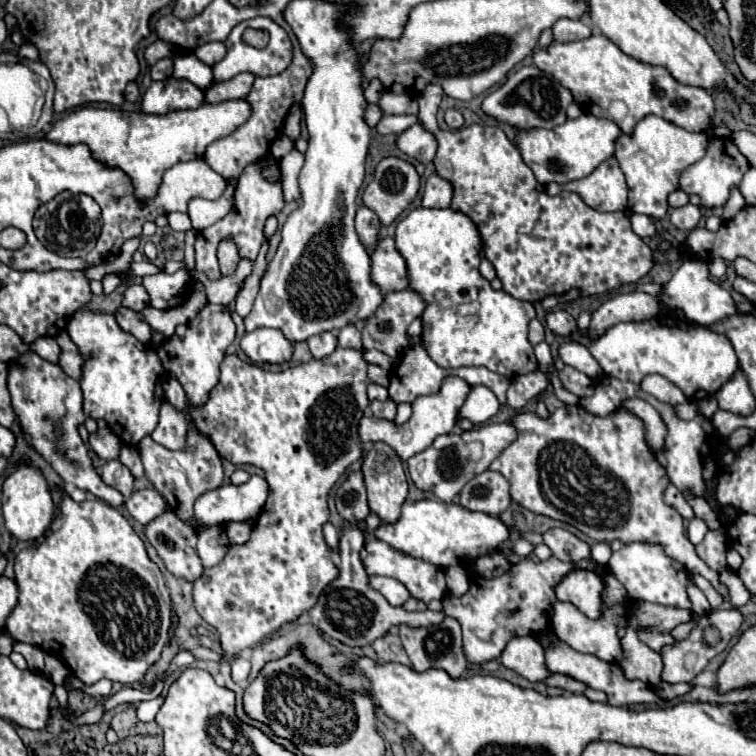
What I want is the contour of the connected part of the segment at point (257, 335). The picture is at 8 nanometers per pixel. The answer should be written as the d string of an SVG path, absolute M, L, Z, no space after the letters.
M255 329L245 333L241 349L253 363L285 363L293 353L293 345L283 339L279 329Z

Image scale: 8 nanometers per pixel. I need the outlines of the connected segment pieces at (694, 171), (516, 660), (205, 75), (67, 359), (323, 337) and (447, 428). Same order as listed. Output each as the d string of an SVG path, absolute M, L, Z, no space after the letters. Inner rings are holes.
M713 137L709 141L707 153L703 159L695 161L693 165L689 165L681 175L679 175L679 189L685 191L687 195L695 193L701 197L701 205L707 209L713 207L723 207L729 199L729 189L737 187L741 183L741 177L745 175L745 171L749 169L749 161L745 159L745 155L737 149L737 145L733 143L733 139L719 139Z
M535 637L511 639L501 655L501 663L529 681L543 681L551 675L545 665L543 647Z
M189 53L189 55L177 55L175 57L173 77L189 81L195 87L199 87L201 91L205 91L205 89L209 89L213 85L211 67L205 65L205 63L201 63L193 53Z
M63 331L57 335L57 343L59 343L59 349L61 349L61 355L59 355L59 365L61 369L73 377L73 379L81 379L81 367L85 363L85 357L81 355L79 347L71 341L71 337Z
M325 331L325 333L313 335L313 337L307 341L307 345L309 345L309 351L311 351L311 355L313 355L315 359L323 359L323 357L331 355L331 351L335 351L335 347L337 347L337 337L335 337L333 333Z
M447 377L443 381L443 387L439 389L439 393L435 395L427 395L427 397L419 397L413 401L413 415L407 423L403 425L395 425L393 421L385 421L385 419L377 419L377 417L363 417L359 421L359 427L357 427L357 433L359 433L359 439L361 441L383 441L387 443L391 449L397 451L397 455L407 461L409 457L425 451L427 447L431 447L433 439L437 435L443 435L443 433L451 433L453 427L455 427L455 419L457 419L457 413L461 409L461 405L465 403L467 395L469 395L469 385L463 383L463 379L459 377Z

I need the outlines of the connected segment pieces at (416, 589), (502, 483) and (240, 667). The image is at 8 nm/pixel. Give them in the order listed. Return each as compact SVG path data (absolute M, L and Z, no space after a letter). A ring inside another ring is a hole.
M369 539L365 543L365 549L367 549L367 559L363 561L365 565L365 571L369 575L385 575L385 577L393 577L397 581L401 581L411 597L423 601L423 603L429 603L433 599L443 599L447 595L447 585L445 585L445 575L443 575L443 569L437 567L437 565L431 565L423 559L415 559L411 555L405 555L401 551L395 551L393 547L389 547L387 543L379 541L379 539Z
M483 471L475 475L459 493L459 505L469 511L487 515L501 515L511 503L509 481L497 471Z
M237 657L235 669L231 669L231 677L233 677L235 683L243 683L243 681L247 681L249 671L251 671L251 663L245 657Z

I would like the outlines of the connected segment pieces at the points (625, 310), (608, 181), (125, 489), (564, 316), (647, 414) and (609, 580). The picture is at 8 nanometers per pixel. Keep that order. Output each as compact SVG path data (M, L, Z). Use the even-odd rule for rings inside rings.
M635 291L627 295L617 295L609 301L605 301L593 315L589 325L591 339L597 339L603 335L609 327L623 323L623 321L647 321L653 319L661 311L659 299L653 295Z
M615 157L605 159L591 175L569 183L549 183L545 191L557 195L559 191L575 191L583 201L597 211L627 211L627 183Z
M115 459L115 461L107 461L107 463L103 465L101 479L103 479L107 485L115 487L117 491L121 491L125 499L129 499L129 497L131 497L135 477L133 477L133 475L131 475L131 471L129 471L123 463L119 463L117 459Z
M555 309L547 313L547 327L553 331L555 337L569 337L577 329L577 321L563 309Z
M629 399L627 403L623 403L623 407L629 409L631 413L639 415L639 419L643 419L643 423L647 427L647 443L655 453L659 453L663 449L663 441L667 435L667 427L665 427L661 415L643 399Z
M609 573L603 577L603 593L601 593L601 617L599 619L589 619L585 613L581 613L573 603L567 601L557 601L555 603L555 613L551 619L551 629L559 639L563 639L567 645L571 645L579 653L589 653L589 655L599 655L599 659L607 659L609 663L617 663L623 657L621 643L617 637L617 629L627 625L627 609L625 603L629 601L627 589Z

